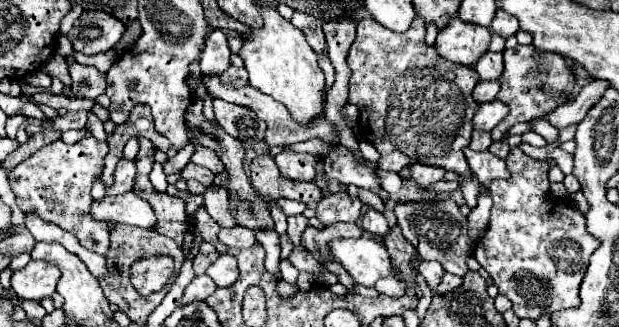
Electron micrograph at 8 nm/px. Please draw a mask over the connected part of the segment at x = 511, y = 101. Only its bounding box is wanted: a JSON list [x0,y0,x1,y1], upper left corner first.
[492,45,574,141]

